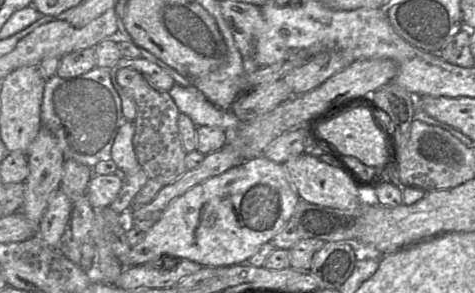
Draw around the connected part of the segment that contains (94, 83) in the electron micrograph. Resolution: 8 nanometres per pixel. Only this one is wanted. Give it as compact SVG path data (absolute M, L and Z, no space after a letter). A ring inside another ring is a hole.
M95 66L76 77L63 78L55 74L46 79L41 106L42 127L55 137L65 160L73 159L93 168L99 161L110 158L117 132L127 120L109 72L108 68Z

